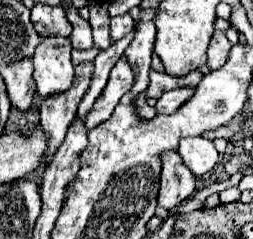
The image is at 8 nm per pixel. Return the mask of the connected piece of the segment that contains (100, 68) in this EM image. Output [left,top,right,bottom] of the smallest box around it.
[77,22,139,118]

